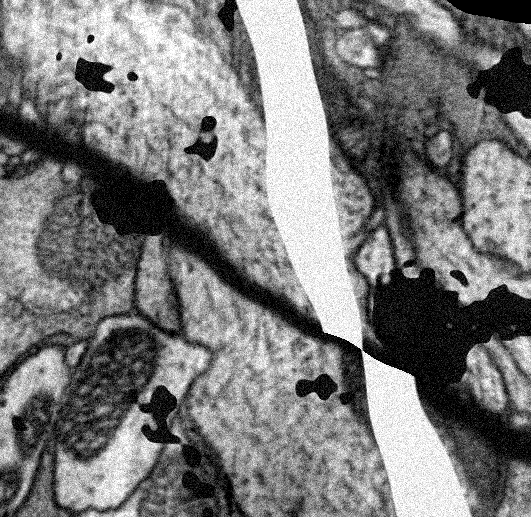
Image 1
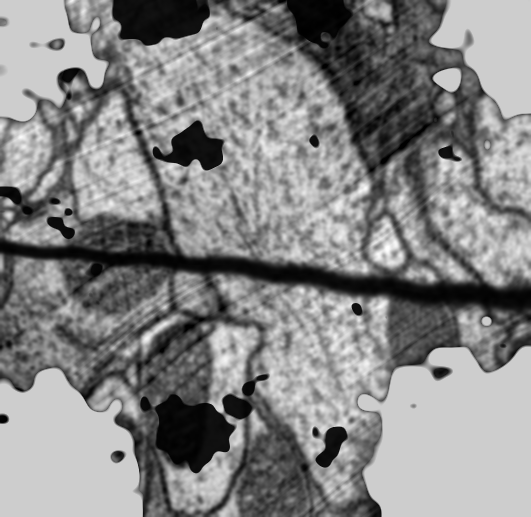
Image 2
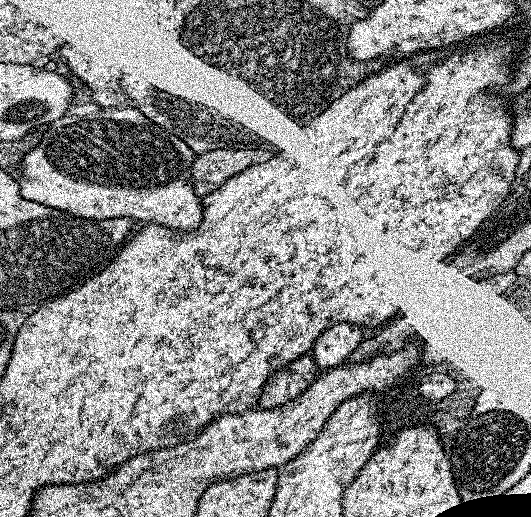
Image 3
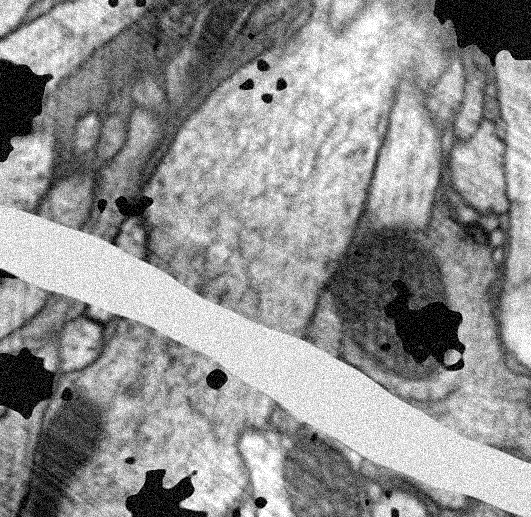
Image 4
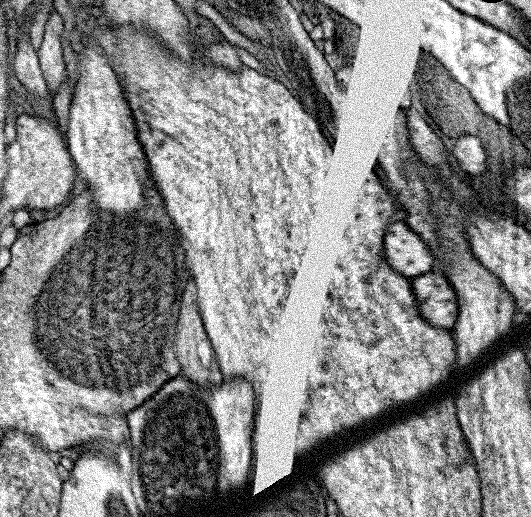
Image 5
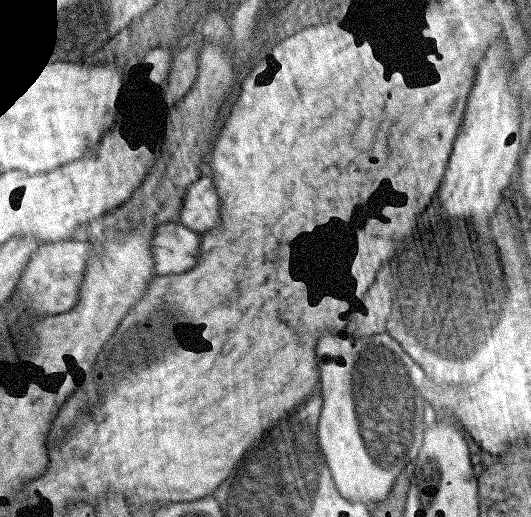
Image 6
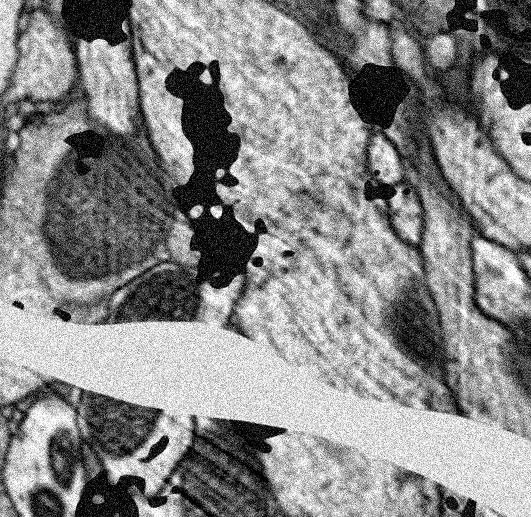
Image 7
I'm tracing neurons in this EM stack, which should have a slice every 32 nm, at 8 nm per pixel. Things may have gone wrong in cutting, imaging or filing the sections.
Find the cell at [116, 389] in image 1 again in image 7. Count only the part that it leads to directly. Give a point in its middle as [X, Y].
[136, 415]

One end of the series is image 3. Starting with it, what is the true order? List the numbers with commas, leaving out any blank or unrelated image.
3, 5, 7, 6, 4, 2, 1

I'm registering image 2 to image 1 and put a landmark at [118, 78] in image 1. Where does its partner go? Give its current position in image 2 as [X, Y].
[152, 57]

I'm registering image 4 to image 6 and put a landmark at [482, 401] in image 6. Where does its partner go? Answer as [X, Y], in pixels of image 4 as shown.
[454, 414]

